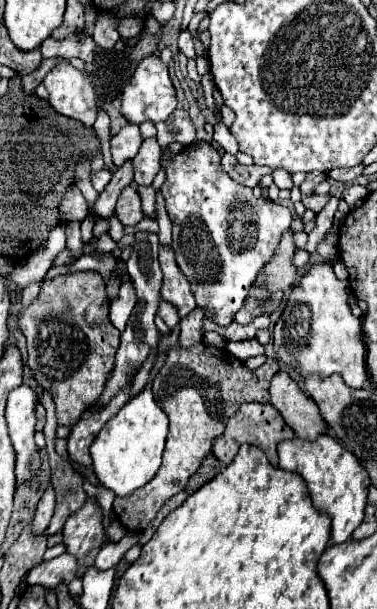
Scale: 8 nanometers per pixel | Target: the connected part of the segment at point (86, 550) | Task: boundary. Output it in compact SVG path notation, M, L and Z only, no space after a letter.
M88 498L88 502L76 512L76 516L70 516L62 530L66 552L72 554L78 560L78 572L76 578L82 578L88 568L94 566L96 554L104 544L104 526L102 526L102 512L94 498Z

